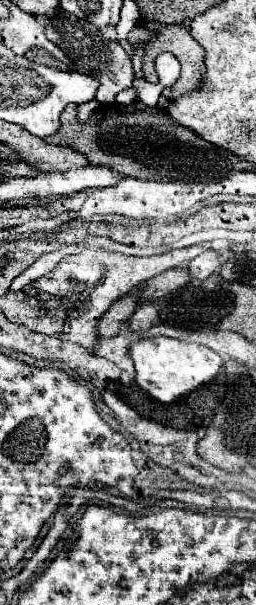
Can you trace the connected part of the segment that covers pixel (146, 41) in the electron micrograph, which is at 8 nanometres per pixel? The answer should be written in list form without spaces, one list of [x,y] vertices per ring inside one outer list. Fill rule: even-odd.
[[[140,20],[132,32],[128,34],[128,42],[134,46],[134,48],[142,48],[144,50],[144,58],[142,58],[142,70],[144,70],[144,78],[152,84],[158,84],[158,76],[154,72],[154,60],[158,54],[162,52],[170,52],[178,58],[178,62],[182,64],[182,74],[178,78],[178,82],[170,88],[164,88],[162,90],[162,96],[168,98],[168,100],[176,100],[178,96],[190,92],[192,88],[198,88],[200,80],[204,78],[204,50],[202,46],[190,36],[190,28],[182,26],[182,24],[158,24],[158,22],[152,22],[152,20]]]

